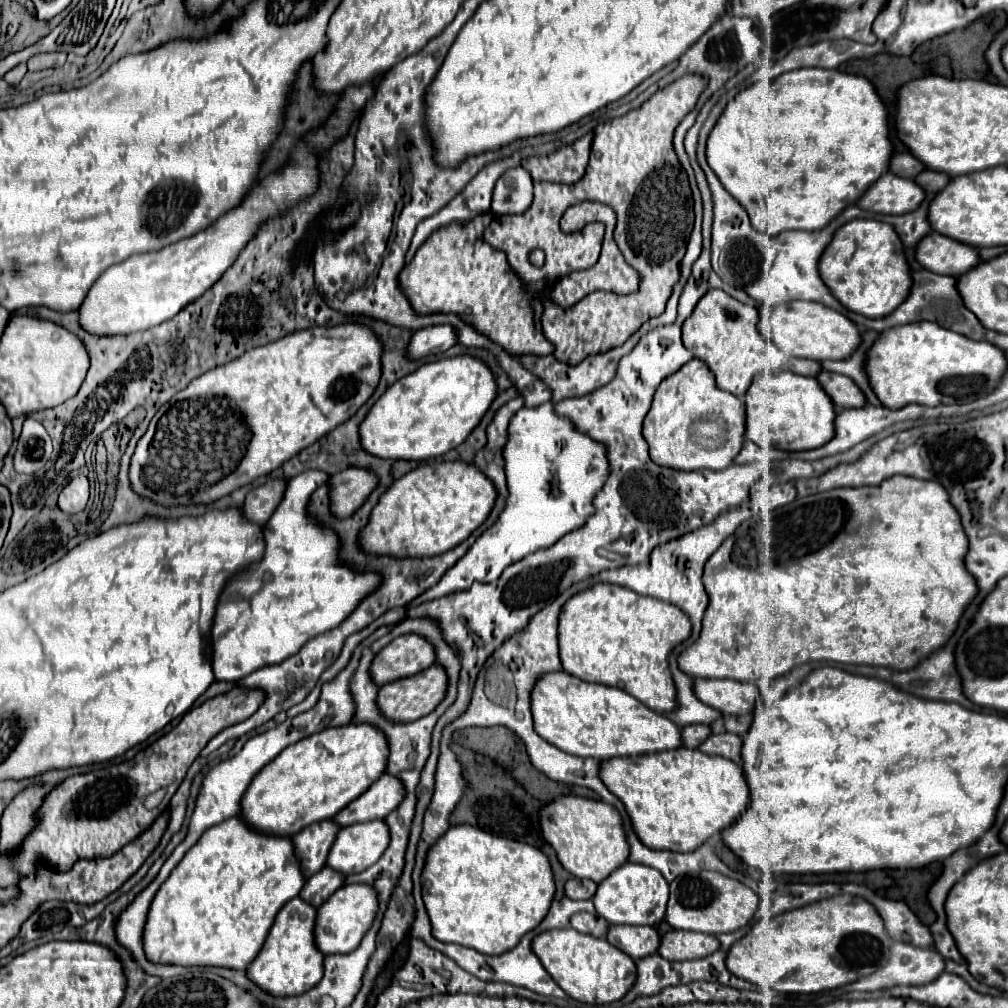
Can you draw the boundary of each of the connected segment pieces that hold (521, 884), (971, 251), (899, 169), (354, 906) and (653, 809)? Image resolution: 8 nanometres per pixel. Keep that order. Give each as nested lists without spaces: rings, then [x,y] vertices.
[[[452,826],[428,852],[424,866],[424,904],[440,942],[454,942],[476,948],[484,954],[504,954],[512,950],[524,934],[534,930],[548,914],[556,894],[554,872],[548,856],[524,842],[494,836],[476,826]]]
[[[938,232],[928,234],[928,238],[918,244],[916,258],[930,272],[954,278],[960,278],[982,262],[980,252],[976,248],[960,244],[958,240],[952,240],[948,236],[940,236]]]
[[[896,154],[890,160],[890,172],[902,178],[916,178],[924,170],[924,164],[916,160],[912,154]]]
[[[348,884],[336,890],[320,908],[316,922],[316,944],[324,954],[346,954],[360,946],[378,914],[378,892],[372,884]]]
[[[690,748],[644,756],[644,760],[608,760],[600,768],[600,776],[624,802],[642,844],[656,850],[694,852],[708,838],[734,824],[750,804],[750,788],[736,762],[704,756]]]

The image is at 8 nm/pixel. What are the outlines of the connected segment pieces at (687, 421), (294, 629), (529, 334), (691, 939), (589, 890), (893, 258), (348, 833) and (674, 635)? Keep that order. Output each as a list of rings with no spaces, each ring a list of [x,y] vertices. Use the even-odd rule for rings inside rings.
[[[698,358],[690,360],[682,370],[668,376],[654,394],[652,408],[644,420],[644,438],[650,446],[650,458],[676,470],[724,470],[734,464],[736,454],[742,450],[746,434],[746,412],[742,398],[724,392],[716,386],[712,370]],[[698,418],[718,418],[726,426],[726,442],[716,450],[704,450],[690,440],[690,424]]]
[[[308,470],[294,476],[288,482],[280,506],[276,508],[272,518],[264,524],[266,538],[264,560],[256,564],[256,568],[248,568],[244,576],[236,576],[236,580],[228,584],[228,588],[224,588],[220,604],[216,608],[216,620],[212,626],[212,668],[216,680],[240,682],[256,668],[280,664],[288,656],[294,656],[310,638],[340,626],[360,606],[360,602],[372,592],[376,592],[378,586],[382,584],[380,574],[358,572],[350,568],[340,556],[342,540],[338,532],[320,526],[318,520],[308,514],[310,496],[326,480],[328,480],[326,472]]]
[[[484,212],[470,222],[450,222],[432,232],[432,236],[418,248],[414,260],[400,272],[400,286],[406,290],[412,308],[420,314],[454,312],[462,316],[462,320],[472,322],[472,326],[480,328],[480,332],[484,332],[494,342],[498,342],[500,346],[504,346],[514,354],[536,354],[536,356],[554,354],[554,346],[544,336],[540,326],[540,316],[544,312],[540,292],[530,292],[524,280],[516,272],[512,272],[504,252],[492,248],[482,238],[490,218],[492,212]]]
[[[670,930],[662,936],[658,954],[666,960],[696,960],[720,950],[720,942],[712,934],[698,934],[686,930]]]
[[[570,878],[566,882],[566,896],[572,900],[590,900],[596,894],[598,884],[592,880],[580,880],[580,878]]]
[[[858,218],[844,224],[820,260],[820,276],[842,306],[868,318],[884,318],[894,312],[912,288],[902,240],[890,224],[878,220]]]
[[[370,820],[346,826],[328,854],[328,866],[342,874],[356,874],[370,868],[388,848],[390,828],[384,820]]]
[[[596,584],[572,596],[562,606],[558,624],[560,658],[568,674],[620,688],[660,714],[678,708],[668,656],[690,634],[690,618],[680,608],[614,584]]]

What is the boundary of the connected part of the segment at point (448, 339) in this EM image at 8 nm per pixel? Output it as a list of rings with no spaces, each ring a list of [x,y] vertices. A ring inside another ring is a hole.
[[[436,324],[422,330],[416,330],[412,336],[412,344],[408,346],[408,354],[412,358],[422,358],[438,352],[446,352],[458,344],[458,332],[450,324]]]

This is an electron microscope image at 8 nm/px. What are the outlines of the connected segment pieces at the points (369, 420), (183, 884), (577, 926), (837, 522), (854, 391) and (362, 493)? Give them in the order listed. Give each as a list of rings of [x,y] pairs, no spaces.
[[[470,354],[442,358],[420,366],[390,386],[360,424],[366,452],[394,460],[436,458],[460,446],[480,424],[498,396],[496,376],[490,366]]]
[[[232,816],[226,822],[208,828],[198,844],[186,852],[184,860],[172,870],[170,878],[152,900],[144,928],[148,960],[180,966],[248,968],[262,950],[280,908],[296,898],[306,884],[302,864],[296,858],[292,844],[294,842],[288,836],[272,836],[252,830],[252,826],[240,816]]]
[[[578,912],[570,918],[570,926],[582,934],[590,934],[594,938],[606,938],[610,924],[602,916],[594,916],[588,912]]]
[[[892,476],[880,486],[862,488],[834,488],[814,496],[806,496],[774,510],[762,522],[744,522],[724,544],[710,556],[704,568],[704,586],[710,596],[708,612],[704,614],[704,624],[700,638],[688,646],[678,664],[682,672],[692,678],[730,678],[740,682],[756,682],[762,676],[778,678],[794,670],[796,666],[808,662],[840,662],[840,664],[868,664],[886,666],[892,670],[912,670],[924,658],[944,648],[952,638],[958,622],[978,594],[976,578],[964,566],[964,552],[968,550],[968,536],[962,528],[960,514],[952,506],[946,488],[934,480],[918,480],[910,476]]]
[[[824,370],[820,372],[818,382],[822,384],[824,392],[832,398],[832,402],[842,408],[860,408],[866,404],[866,396],[848,376]]]
[[[348,468],[340,474],[334,474],[330,478],[330,486],[332,512],[338,518],[346,518],[366,502],[366,498],[378,486],[378,476],[366,468]]]

